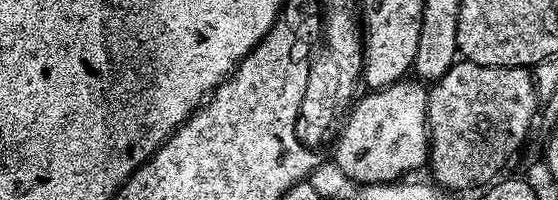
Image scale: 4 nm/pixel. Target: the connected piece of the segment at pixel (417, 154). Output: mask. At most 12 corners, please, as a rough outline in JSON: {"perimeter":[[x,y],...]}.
{"perimeter":[[420,81],[369,90],[334,162],[356,184],[428,161]]}

